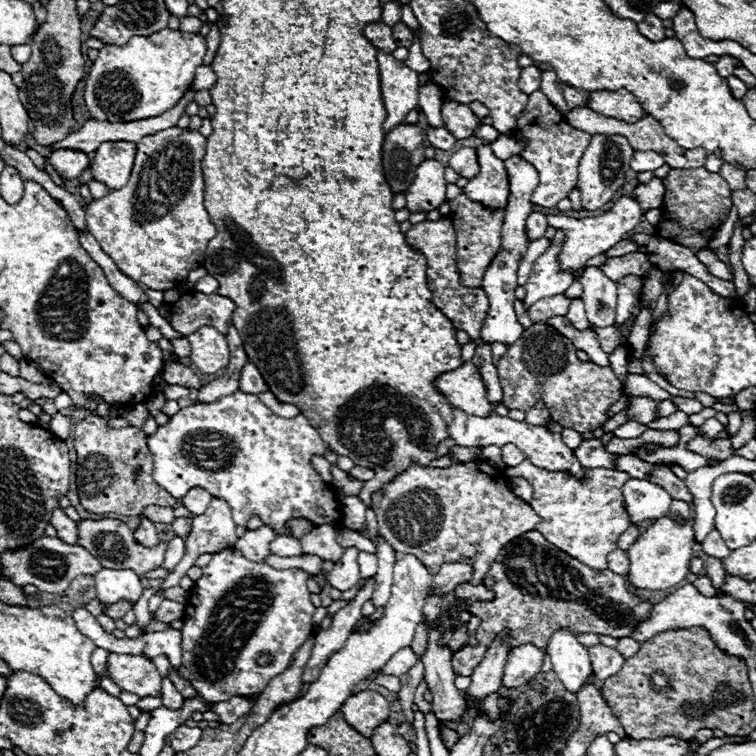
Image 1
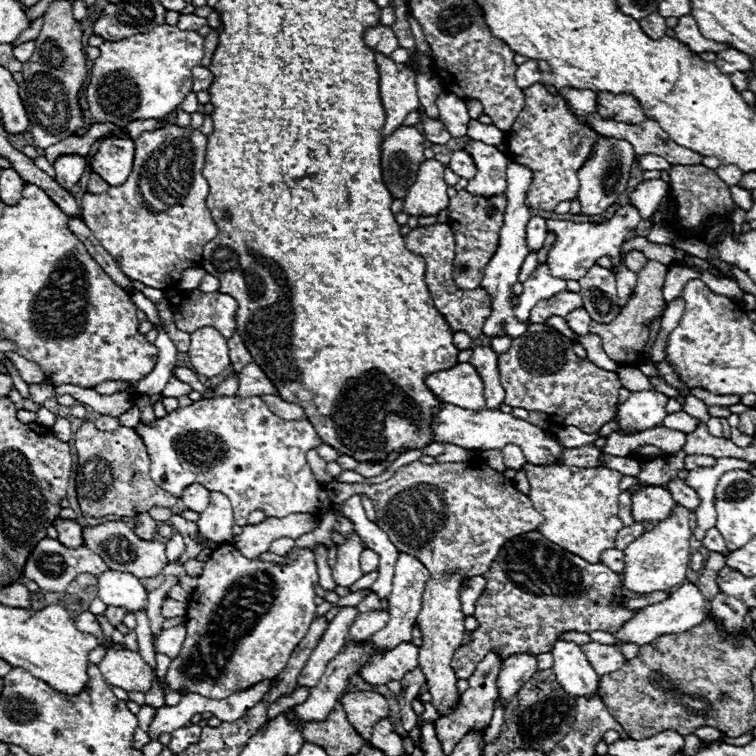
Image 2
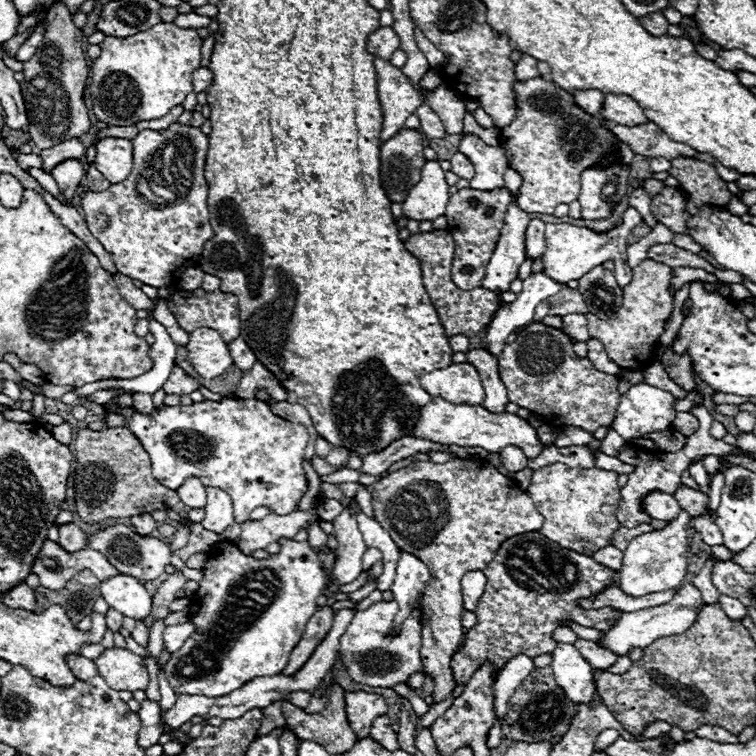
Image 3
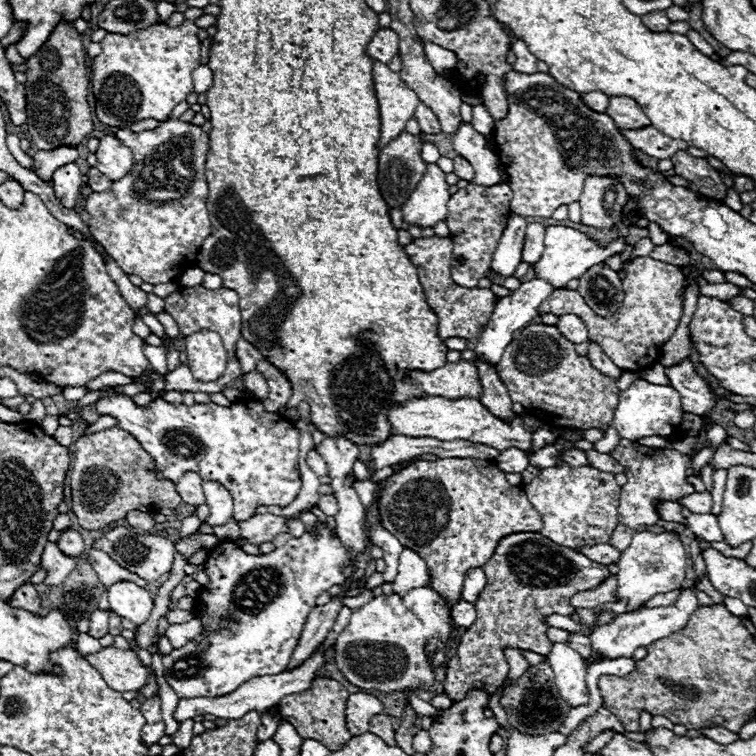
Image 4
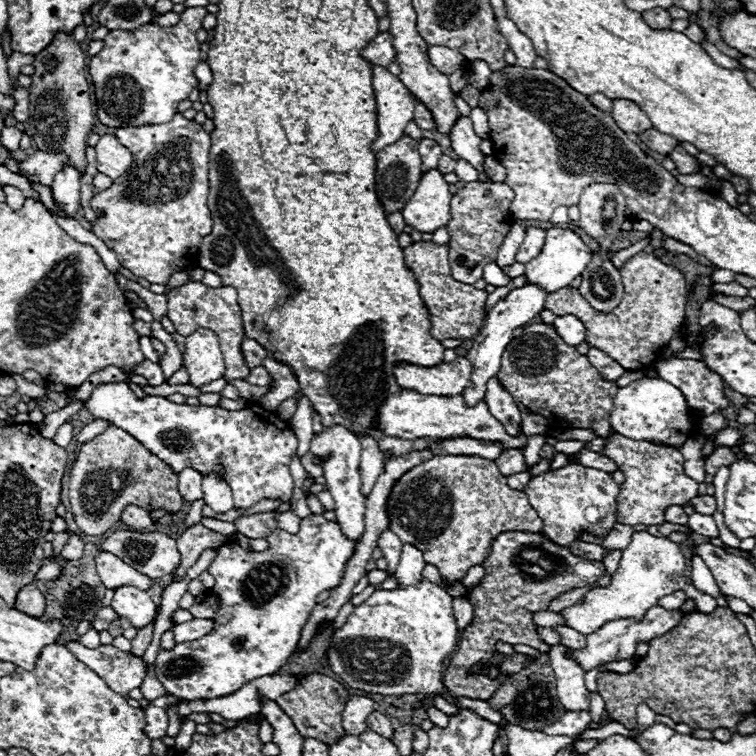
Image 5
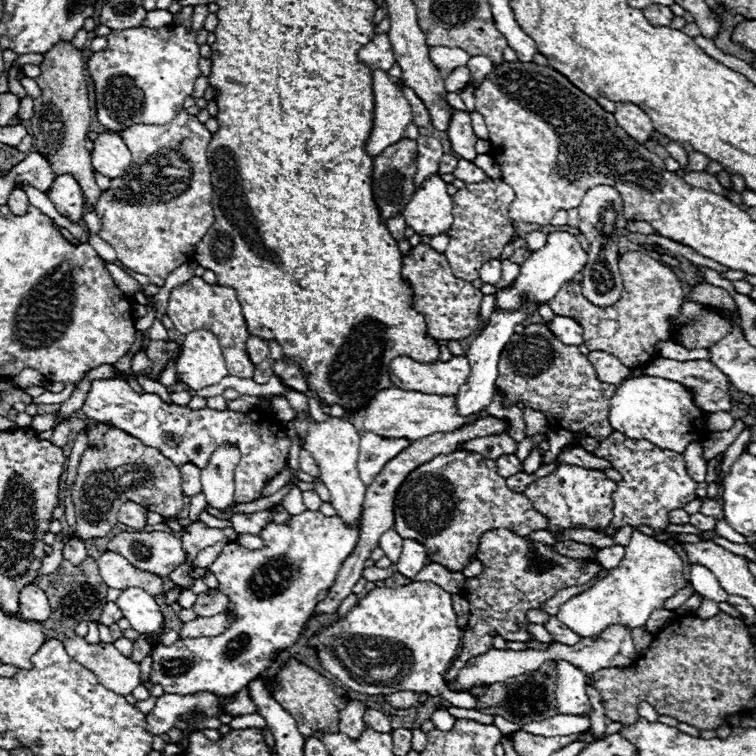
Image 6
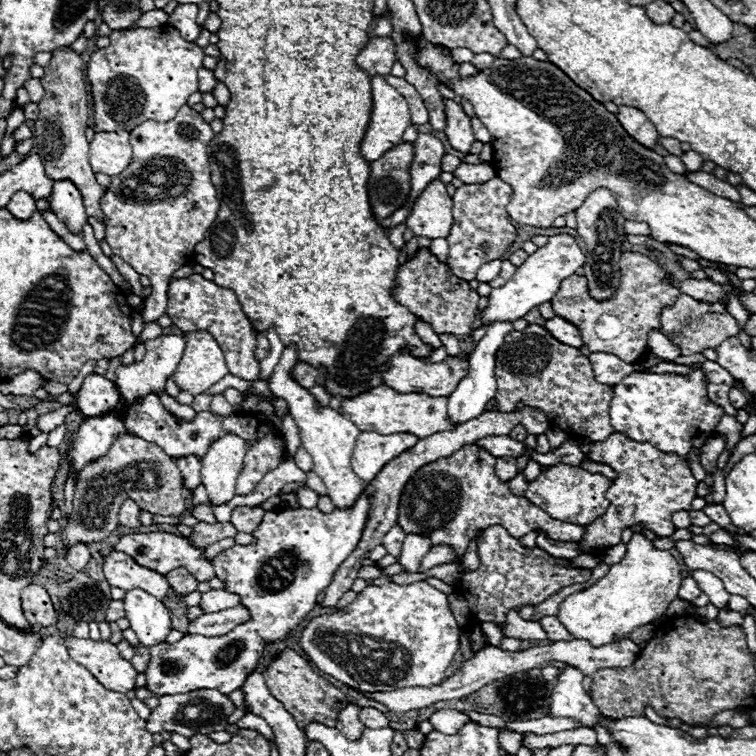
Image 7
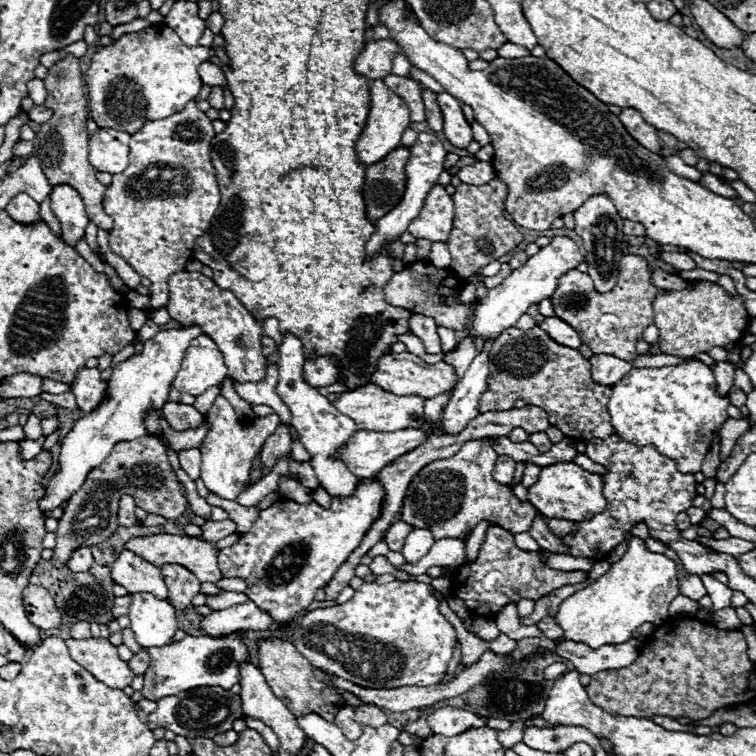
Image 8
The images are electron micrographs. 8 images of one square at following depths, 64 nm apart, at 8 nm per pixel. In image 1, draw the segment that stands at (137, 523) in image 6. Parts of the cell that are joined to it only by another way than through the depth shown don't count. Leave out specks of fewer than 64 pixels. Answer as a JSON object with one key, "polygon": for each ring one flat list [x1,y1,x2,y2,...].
{"polygon":[[144,516,140,518,140,526,136,528,134,538,138,540,138,544,142,544,142,546,146,546,146,548,154,548,154,546,160,542,154,522,150,522,150,520,144,518]]}

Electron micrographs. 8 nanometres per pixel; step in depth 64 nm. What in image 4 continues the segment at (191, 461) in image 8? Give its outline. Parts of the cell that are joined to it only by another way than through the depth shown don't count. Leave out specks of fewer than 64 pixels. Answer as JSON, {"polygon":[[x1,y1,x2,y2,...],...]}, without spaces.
{"polygon":[[186,472,186,476,182,476,182,480,176,484,176,490,184,504,190,504,190,506,206,504,206,496,202,490,202,478,194,472]]}

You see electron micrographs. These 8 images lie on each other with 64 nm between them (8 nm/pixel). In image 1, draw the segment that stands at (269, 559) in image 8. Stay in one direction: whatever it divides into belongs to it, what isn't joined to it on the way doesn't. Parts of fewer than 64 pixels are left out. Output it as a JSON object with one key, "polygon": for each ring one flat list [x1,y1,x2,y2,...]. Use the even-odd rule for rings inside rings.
{"polygon":[[236,548,216,552,186,602,186,616,182,616,182,666,178,674,186,678,206,702,226,702,232,696,256,700,266,684,290,666,294,652,306,642,306,636,310,636,316,608,310,602,306,578,310,578,310,574,304,570,274,570,268,564,250,562],[260,652,274,654,274,662,270,666,258,666,256,656]]}

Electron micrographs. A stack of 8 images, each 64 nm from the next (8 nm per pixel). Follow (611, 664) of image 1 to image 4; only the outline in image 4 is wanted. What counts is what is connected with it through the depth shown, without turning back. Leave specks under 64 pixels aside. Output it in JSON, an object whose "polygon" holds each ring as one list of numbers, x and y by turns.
{"polygon":[[570,634,568,644,570,644,576,652,580,652,586,660,594,654,594,650,592,650,592,646,590,646,590,640,588,640,586,636,580,636,580,634]]}

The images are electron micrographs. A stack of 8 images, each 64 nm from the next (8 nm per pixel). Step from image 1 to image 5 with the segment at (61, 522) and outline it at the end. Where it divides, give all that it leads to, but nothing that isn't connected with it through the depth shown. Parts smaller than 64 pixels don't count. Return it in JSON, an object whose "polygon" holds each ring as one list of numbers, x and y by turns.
{"polygon":[[70,534,68,542,62,548,62,558,66,560,80,560,84,554,84,542,78,534]]}

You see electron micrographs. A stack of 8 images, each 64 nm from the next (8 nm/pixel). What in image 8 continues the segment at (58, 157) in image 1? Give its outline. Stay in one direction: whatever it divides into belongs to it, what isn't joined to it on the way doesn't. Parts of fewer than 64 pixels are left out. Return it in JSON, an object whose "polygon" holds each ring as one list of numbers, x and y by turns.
{"polygon":[[58,184,52,188,50,204,52,204,54,216,62,224,62,240,74,246,76,240,84,236,84,228,90,222,80,194,68,184]]}

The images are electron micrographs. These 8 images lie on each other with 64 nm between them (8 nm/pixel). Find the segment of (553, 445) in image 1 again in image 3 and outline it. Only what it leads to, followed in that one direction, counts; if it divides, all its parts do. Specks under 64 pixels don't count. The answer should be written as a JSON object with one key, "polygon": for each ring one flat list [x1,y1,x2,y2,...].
{"polygon":[[434,398,426,408,422,408,418,422,408,424,410,432,414,436,436,442,436,444,456,444,466,448,484,448,488,452,502,452,502,448,514,444,522,448,526,458,536,458,546,444,538,440,538,432,534,426,530,426,528,420,522,420,516,414,508,412,488,412,484,406,468,406,468,404,452,404,440,398]]}

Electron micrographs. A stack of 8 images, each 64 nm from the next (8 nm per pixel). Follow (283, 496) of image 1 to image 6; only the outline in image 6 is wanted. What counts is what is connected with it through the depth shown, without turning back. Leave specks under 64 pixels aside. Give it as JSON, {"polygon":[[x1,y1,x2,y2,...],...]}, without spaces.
{"polygon":[[116,378,92,382,82,412,96,422,122,428,150,448,158,448,162,456,172,460,178,468,192,462,204,470,214,448,220,448,222,444,236,446,240,450,240,462,234,468,234,502,238,504,248,504,262,498,262,490,268,480,284,472,288,466,290,438,284,430,284,424,276,420,270,410,256,408,246,414,212,408,190,410,188,406,166,404,158,394,136,394,124,380]]}

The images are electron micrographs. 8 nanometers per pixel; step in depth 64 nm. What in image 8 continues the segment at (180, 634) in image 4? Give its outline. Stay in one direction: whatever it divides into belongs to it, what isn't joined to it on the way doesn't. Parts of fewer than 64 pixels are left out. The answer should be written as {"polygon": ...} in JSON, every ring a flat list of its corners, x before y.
{"polygon":[[250,600,238,606,226,608,226,610,216,610,204,616,200,622,200,630,208,636,226,636,242,628,252,628,252,630,262,630,262,632,276,630,274,622,270,622,270,616,260,612]]}

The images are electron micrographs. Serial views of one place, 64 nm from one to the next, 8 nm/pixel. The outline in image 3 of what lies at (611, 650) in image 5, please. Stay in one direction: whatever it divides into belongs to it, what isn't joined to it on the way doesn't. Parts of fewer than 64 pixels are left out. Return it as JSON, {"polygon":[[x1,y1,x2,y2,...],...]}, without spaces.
{"polygon":[[684,584,682,588,676,590,674,598,666,604,654,606,654,608,644,608,644,610,638,610,638,612,622,612,618,624,614,624,614,628,610,628,610,632,604,632,606,636,604,636,604,640,600,640,600,644,610,648,612,652,616,652,618,656,626,656,630,648,646,648,656,638,686,632,698,620,698,612,704,606,706,604,704,604,700,592,692,584]]}

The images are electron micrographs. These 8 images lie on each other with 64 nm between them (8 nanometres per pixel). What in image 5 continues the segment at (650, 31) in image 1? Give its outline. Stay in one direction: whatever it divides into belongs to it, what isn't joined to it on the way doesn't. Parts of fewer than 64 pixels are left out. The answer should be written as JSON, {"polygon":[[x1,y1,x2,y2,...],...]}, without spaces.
{"polygon":[[654,8,650,12,644,12,642,18,654,30,666,30,666,28,670,28,670,22,672,22,670,14,664,8]]}

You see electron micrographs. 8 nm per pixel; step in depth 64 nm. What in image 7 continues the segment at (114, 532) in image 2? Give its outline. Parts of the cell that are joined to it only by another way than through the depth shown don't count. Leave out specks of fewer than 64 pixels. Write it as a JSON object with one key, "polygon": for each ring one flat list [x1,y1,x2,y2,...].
{"polygon":[[150,532,150,534,126,534,122,536,116,544,114,544,114,550,118,552,124,552,128,556,132,556,138,564,142,564,144,568,150,568,158,574,166,574,174,568,186,568,198,582,208,582,210,578,214,578,214,568,212,568,212,562,204,560,202,558,202,552,204,550,198,550,198,548,192,548,188,544,186,538,182,536,176,536,176,534,168,534,168,532]]}

